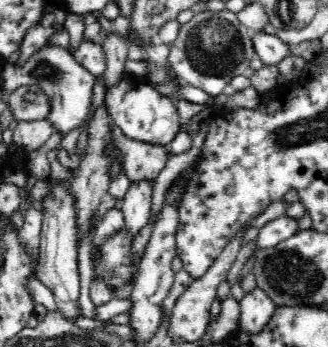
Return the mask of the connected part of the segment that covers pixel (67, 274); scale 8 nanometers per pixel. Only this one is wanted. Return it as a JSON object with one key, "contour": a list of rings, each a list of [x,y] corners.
{"contour":[[[50,179],[53,189],[50,195],[41,201],[43,208],[42,227],[40,231],[40,257],[38,258],[36,278],[40,280],[54,295],[60,313],[68,320],[71,318],[81,318],[81,305],[79,305],[79,288],[81,288],[81,278],[77,271],[77,214],[75,197],[69,193],[61,180]]]}

